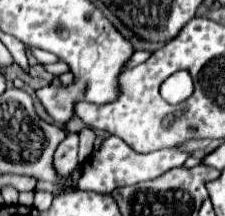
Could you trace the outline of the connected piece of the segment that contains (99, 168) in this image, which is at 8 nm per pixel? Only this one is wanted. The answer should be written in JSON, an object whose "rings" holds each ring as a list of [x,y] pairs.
{"rings":[[[109,136],[101,144],[101,150],[93,152],[91,158],[83,164],[83,174],[81,174],[81,180],[77,182],[77,188],[93,190],[99,194],[111,194],[115,188],[153,180],[153,178],[161,176],[163,172],[167,172],[167,168],[183,166],[187,156],[189,154],[183,150],[157,150],[157,152],[149,152],[143,156],[127,156],[127,144],[117,136]]]}

